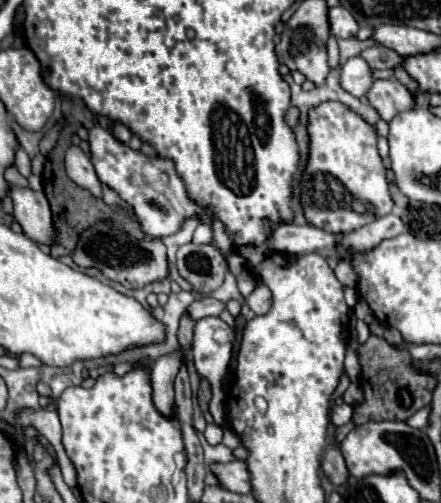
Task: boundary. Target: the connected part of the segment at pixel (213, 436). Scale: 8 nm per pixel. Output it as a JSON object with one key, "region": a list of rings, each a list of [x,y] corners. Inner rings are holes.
{"region":[[[207,424],[207,430],[203,434],[211,446],[217,446],[223,440],[223,430],[217,424]]]}

